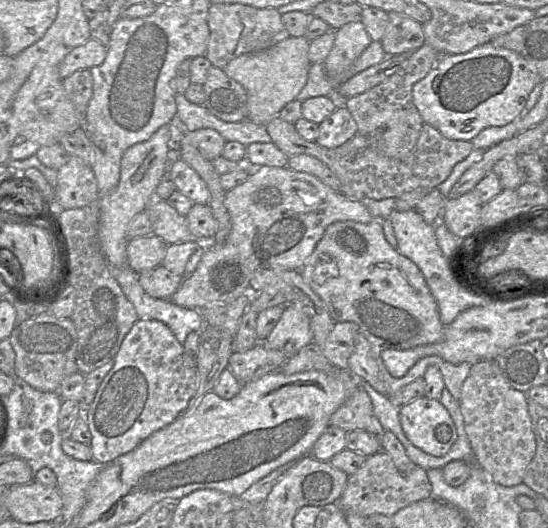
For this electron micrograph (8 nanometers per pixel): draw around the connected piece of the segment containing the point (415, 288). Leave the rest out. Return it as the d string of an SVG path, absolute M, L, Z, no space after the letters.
M374 217L369 223L345 220L330 224L301 268L302 278L323 300L335 323L352 322L358 326L359 331L370 344L372 355L377 362L381 378L387 387L387 396L390 399L394 398L406 385L418 378L423 378L429 366L436 366L443 376L445 388L459 401L462 385L472 367L471 363L452 364L439 356L427 356L417 361L403 377L396 378L390 374L382 359L384 350L407 350L436 343L441 340L444 332L436 300L431 294L422 272L415 263L388 243L384 235L383 222L382 217Z

